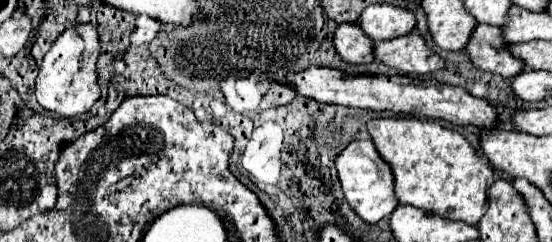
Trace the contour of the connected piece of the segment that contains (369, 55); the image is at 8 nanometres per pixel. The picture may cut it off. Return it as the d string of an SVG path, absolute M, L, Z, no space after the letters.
M341 24L335 32L333 44L345 62L363 64L375 60L373 42L365 36L359 24Z

